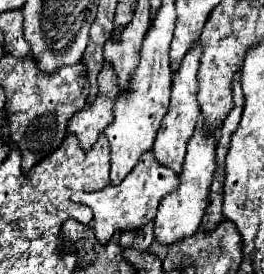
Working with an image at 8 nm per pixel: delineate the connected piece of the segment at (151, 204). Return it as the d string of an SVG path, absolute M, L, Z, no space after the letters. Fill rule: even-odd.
M147 152L147 154L143 154L141 162L133 168L133 172L129 172L129 176L125 176L125 180L119 186L109 184L107 188L99 190L99 192L79 192L75 196L75 202L85 204L93 210L95 238L101 244L107 244L115 232L139 230L147 222L151 222L157 214L159 202L165 196L169 196L169 192L175 192L177 186L179 186L179 176L173 174L173 170L157 164L153 152Z

